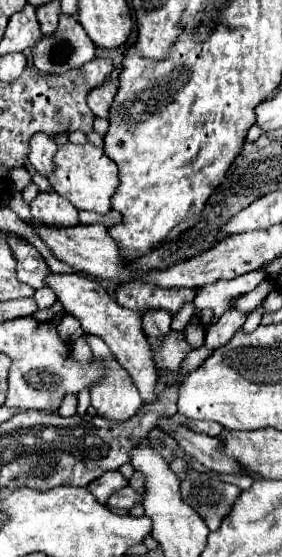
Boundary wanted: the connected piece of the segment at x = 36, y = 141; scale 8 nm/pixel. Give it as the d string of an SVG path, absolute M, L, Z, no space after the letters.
M44 133L32 135L28 159L38 169L38 173L42 173L46 177L52 173L52 155L54 153L56 153L56 143L52 137L48 137Z

